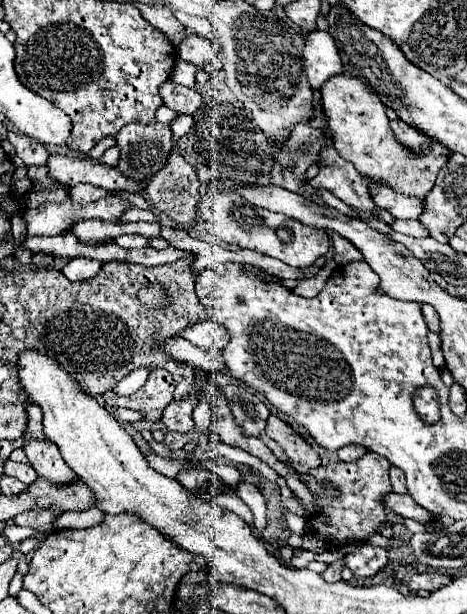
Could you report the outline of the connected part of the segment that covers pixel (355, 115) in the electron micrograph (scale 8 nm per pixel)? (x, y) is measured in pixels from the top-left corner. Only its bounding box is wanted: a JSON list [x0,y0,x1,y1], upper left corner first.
[321,77,449,199]

